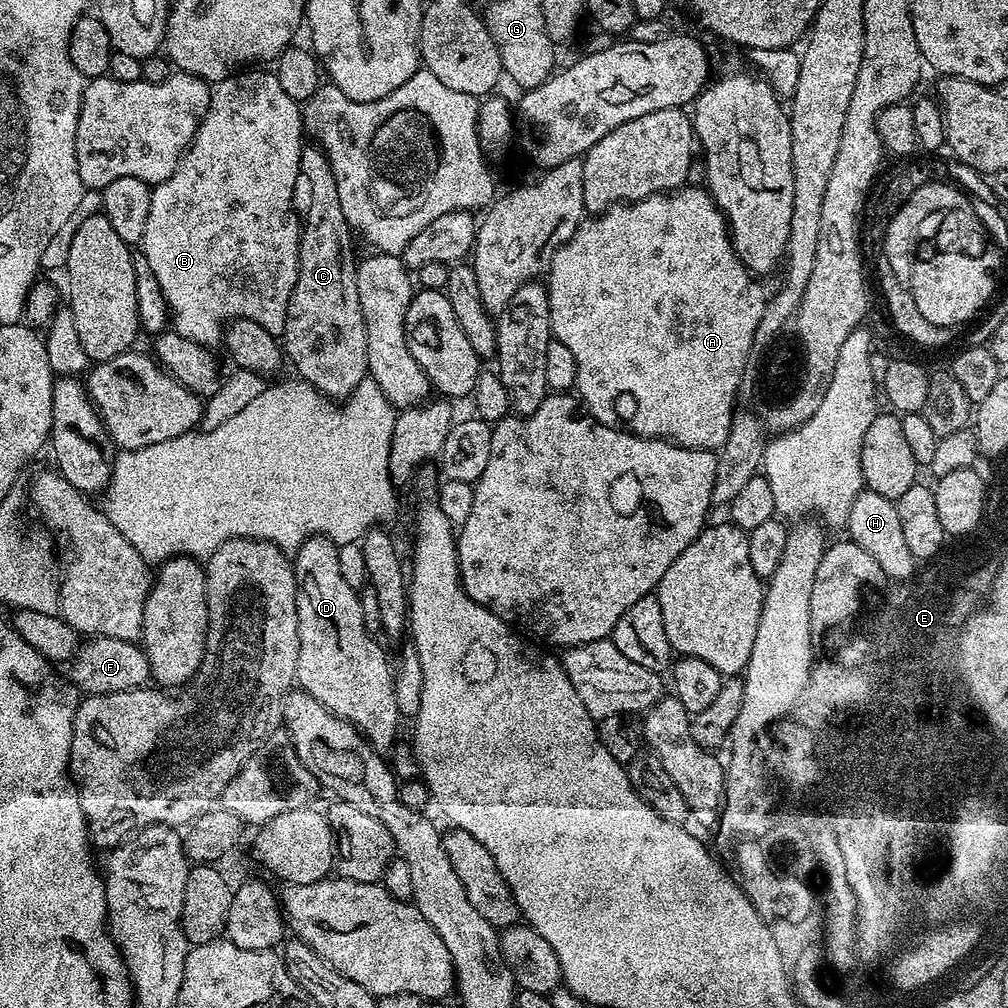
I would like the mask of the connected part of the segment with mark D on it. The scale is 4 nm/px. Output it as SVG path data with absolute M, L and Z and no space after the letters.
M309 536L294 553L296 569L296 609L298 610L298 670L296 684L330 714L355 726L377 750L385 750L396 740L402 715L395 701L394 668L377 637L367 632L362 620L357 589L346 586L338 567L338 545L325 536Z

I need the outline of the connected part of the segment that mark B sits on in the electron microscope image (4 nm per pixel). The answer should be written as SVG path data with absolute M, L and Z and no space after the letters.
M240 70L214 84L208 94L208 109L200 119L194 138L188 143L184 157L178 162L174 174L152 188L150 198L150 215L146 218L146 230L142 241L142 251L146 254L146 262L158 278L158 286L168 303L171 327L184 340L193 340L199 344L216 346L221 343L222 333L226 325L234 320L258 322L273 334L284 330L288 318L288 304L291 302L291 291L295 288L295 280L299 272L299 240L301 233L301 217L298 215L292 195L295 194L295 179L298 176L299 156L302 147L300 135L306 129L302 119L301 105L278 82L275 71L252 72L256 70Z

